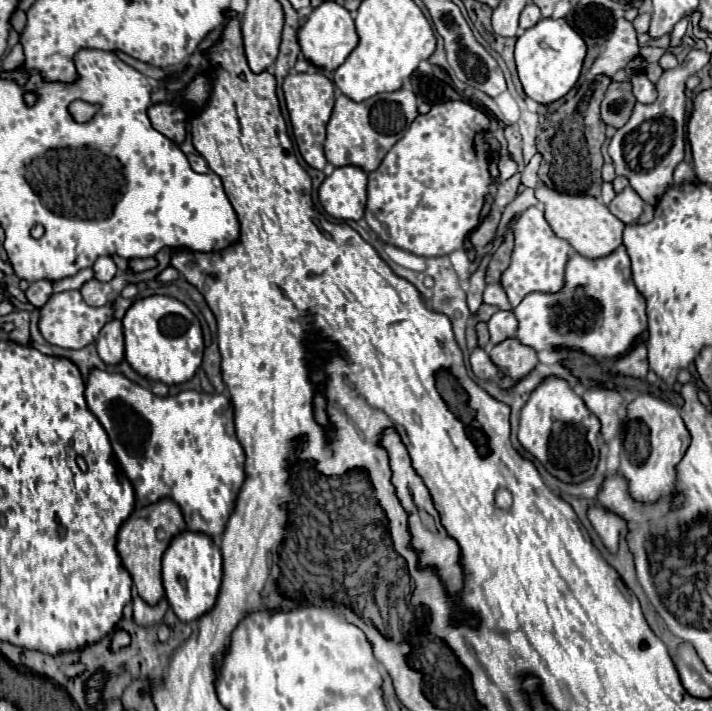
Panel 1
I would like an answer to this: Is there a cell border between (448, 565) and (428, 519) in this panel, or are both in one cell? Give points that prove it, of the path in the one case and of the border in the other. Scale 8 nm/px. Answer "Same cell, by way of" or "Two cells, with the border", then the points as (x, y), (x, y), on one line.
Same cell, by way of (443, 564), (442, 554)

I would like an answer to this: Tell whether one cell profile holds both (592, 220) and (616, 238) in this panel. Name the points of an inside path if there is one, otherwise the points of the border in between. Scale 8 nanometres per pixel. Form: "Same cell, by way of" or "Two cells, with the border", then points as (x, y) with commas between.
Same cell, by way of (604, 230)

